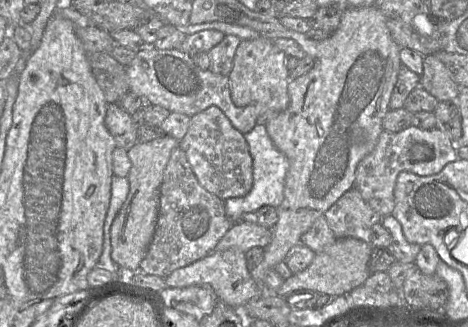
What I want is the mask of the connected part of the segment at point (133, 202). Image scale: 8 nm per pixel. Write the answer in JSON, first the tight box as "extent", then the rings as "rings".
{"extent":[110,135,179,279],"rings":[[[165,135],[149,142],[137,142],[128,150],[132,163],[127,176],[129,193],[110,230],[111,259],[123,271],[124,279],[128,274],[140,271],[139,264],[147,253],[158,221],[163,173],[171,152],[177,146],[179,146],[179,140]]]}

